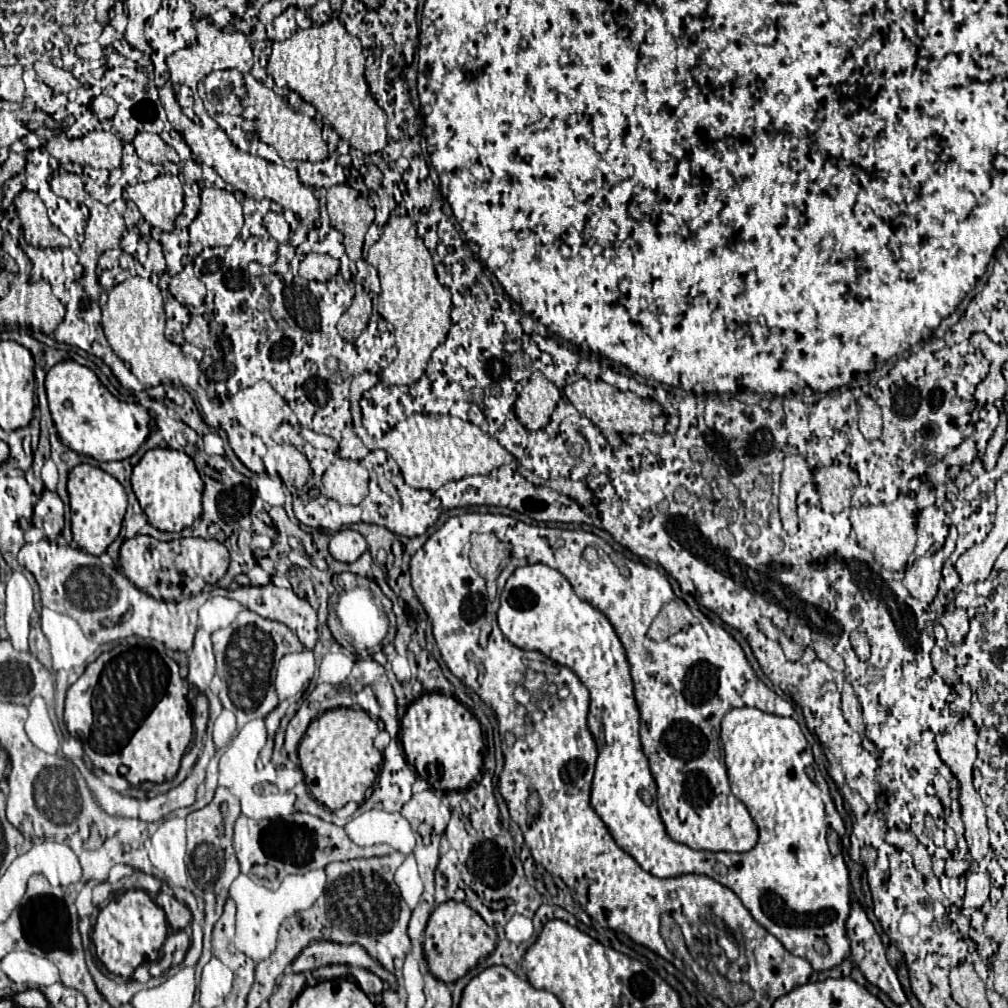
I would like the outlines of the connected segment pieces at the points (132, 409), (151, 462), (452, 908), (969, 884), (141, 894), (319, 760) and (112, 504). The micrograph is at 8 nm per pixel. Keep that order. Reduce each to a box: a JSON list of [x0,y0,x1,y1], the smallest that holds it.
[[45,361,155,461],[133,449,203,531],[423,901,495,983],[963,873,989,909],[91,891,167,979],[299,709,383,811],[69,463,127,555]]

